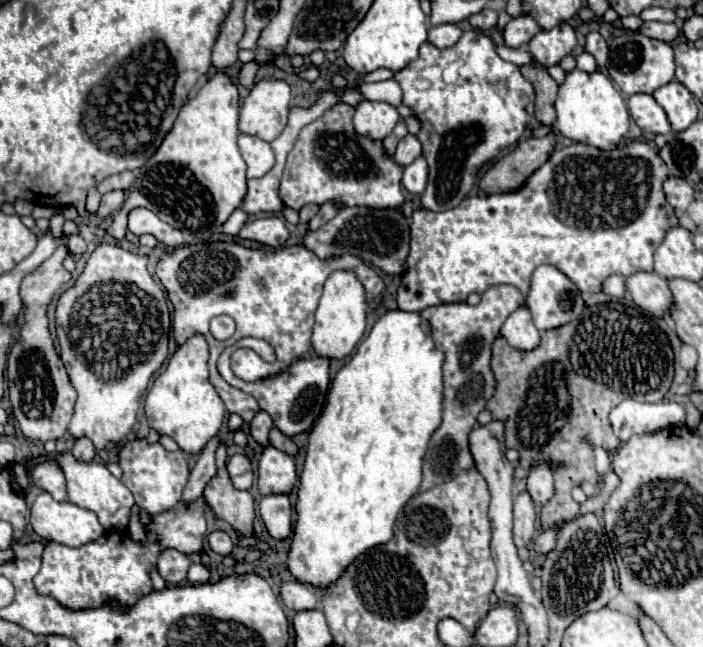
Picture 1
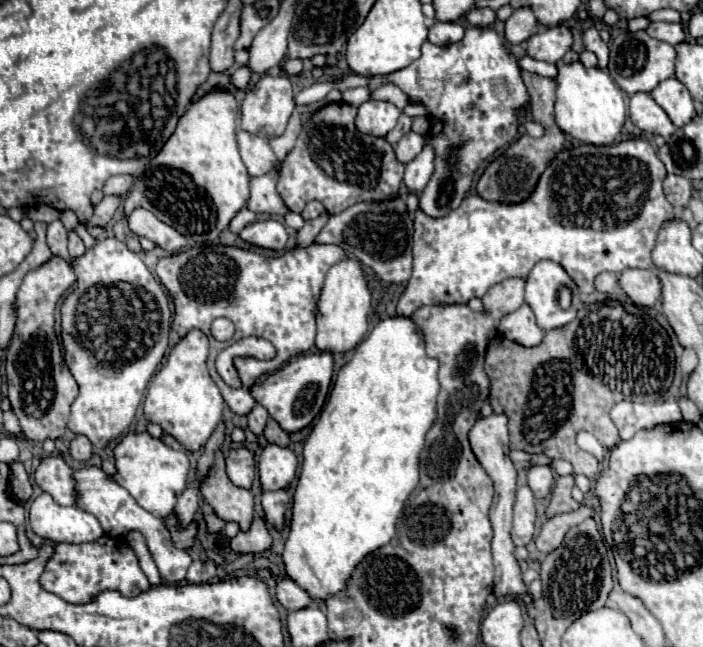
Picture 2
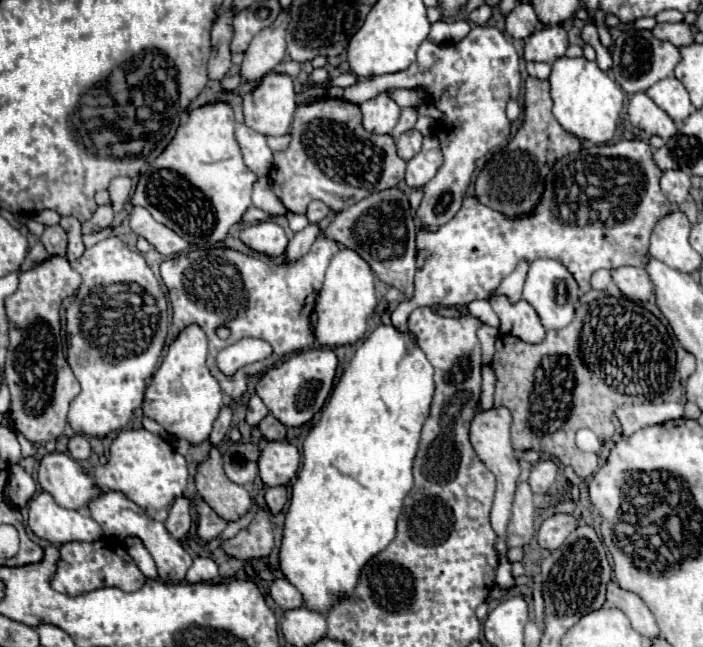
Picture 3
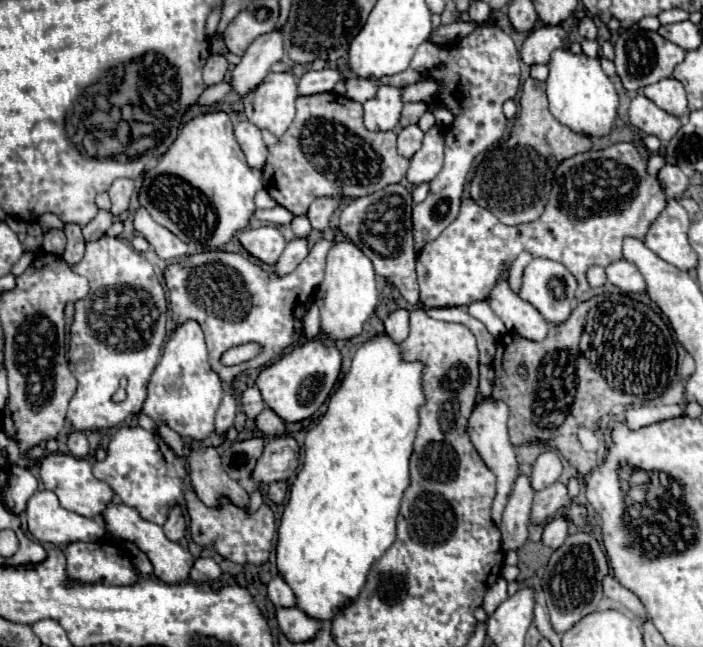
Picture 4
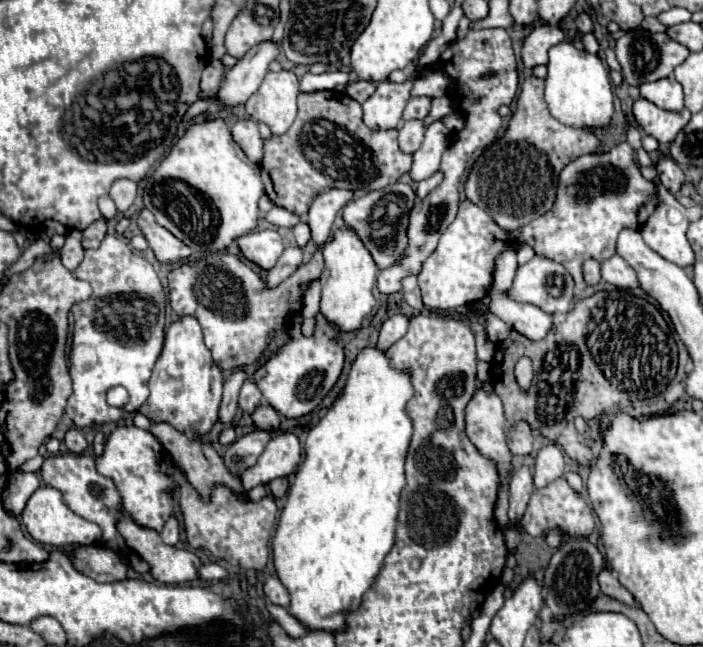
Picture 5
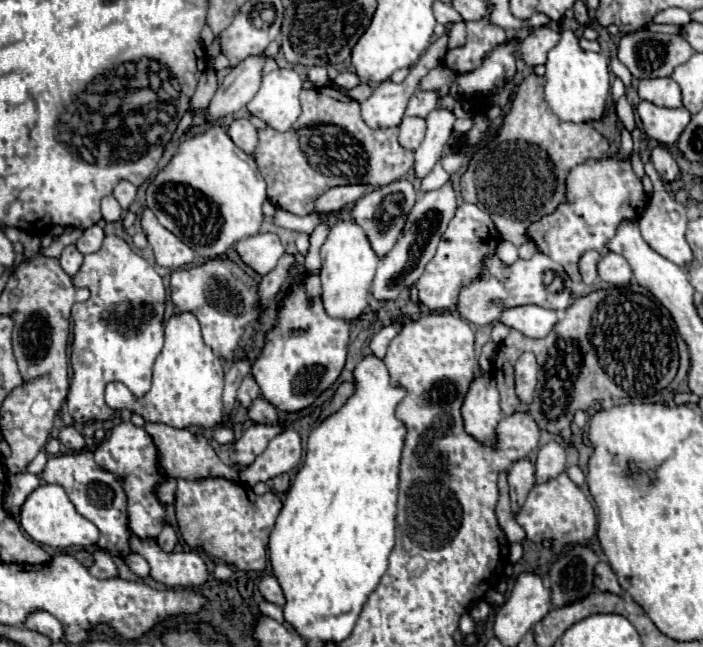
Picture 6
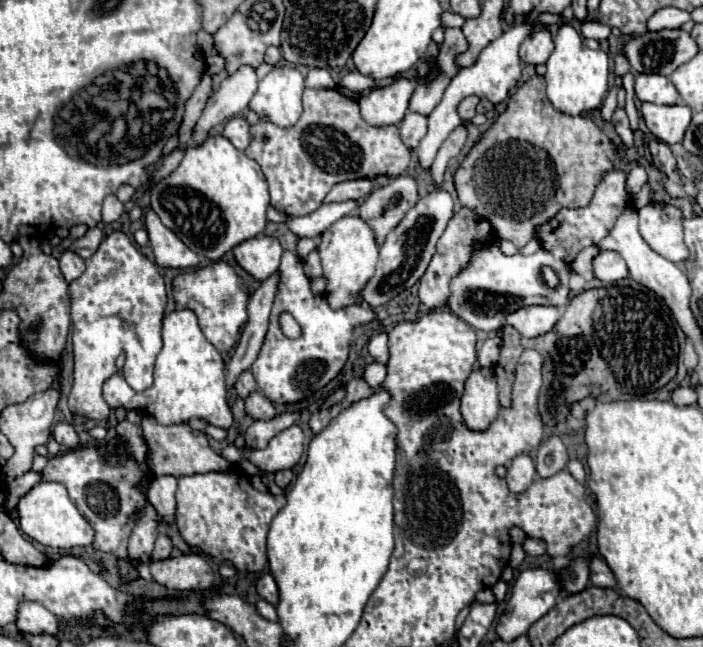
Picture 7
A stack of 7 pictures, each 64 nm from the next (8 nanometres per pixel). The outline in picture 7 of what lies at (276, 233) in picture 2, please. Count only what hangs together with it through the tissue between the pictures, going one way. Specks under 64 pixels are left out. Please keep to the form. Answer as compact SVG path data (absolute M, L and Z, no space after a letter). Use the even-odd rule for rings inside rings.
M256 236L234 248L234 260L258 282L270 278L280 266L282 246L272 236Z

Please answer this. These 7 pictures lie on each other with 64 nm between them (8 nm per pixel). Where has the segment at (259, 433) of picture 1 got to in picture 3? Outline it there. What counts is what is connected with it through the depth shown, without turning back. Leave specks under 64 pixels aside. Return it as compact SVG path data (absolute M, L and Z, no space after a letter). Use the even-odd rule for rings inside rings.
M252 394L248 398L248 410L246 410L246 422L250 426L258 426L258 422L268 414L266 404L262 402L262 398L258 394Z

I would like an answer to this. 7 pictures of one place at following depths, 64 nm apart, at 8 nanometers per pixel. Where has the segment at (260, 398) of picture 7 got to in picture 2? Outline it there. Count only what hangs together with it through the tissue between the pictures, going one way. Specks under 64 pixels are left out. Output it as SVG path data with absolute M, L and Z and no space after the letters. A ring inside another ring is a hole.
M268 418L266 428L264 428L264 438L266 438L270 444L280 444L280 446L288 446L288 444L290 444L288 434L280 428L280 424L278 424L274 418Z

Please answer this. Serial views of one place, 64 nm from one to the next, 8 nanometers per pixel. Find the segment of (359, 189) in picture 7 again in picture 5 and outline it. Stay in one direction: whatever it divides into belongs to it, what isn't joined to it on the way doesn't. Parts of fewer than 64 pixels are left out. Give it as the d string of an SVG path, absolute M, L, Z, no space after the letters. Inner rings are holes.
M328 190L320 194L308 212L308 226L312 230L312 242L316 248L324 246L330 238L330 226L334 224L336 214L354 198L354 190Z

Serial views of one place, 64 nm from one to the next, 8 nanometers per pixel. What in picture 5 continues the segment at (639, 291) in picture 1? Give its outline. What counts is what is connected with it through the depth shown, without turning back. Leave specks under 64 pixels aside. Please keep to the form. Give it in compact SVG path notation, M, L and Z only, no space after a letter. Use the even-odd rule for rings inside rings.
M618 254L604 260L600 266L600 272L602 272L602 280L616 288L636 288L638 286L634 268Z

